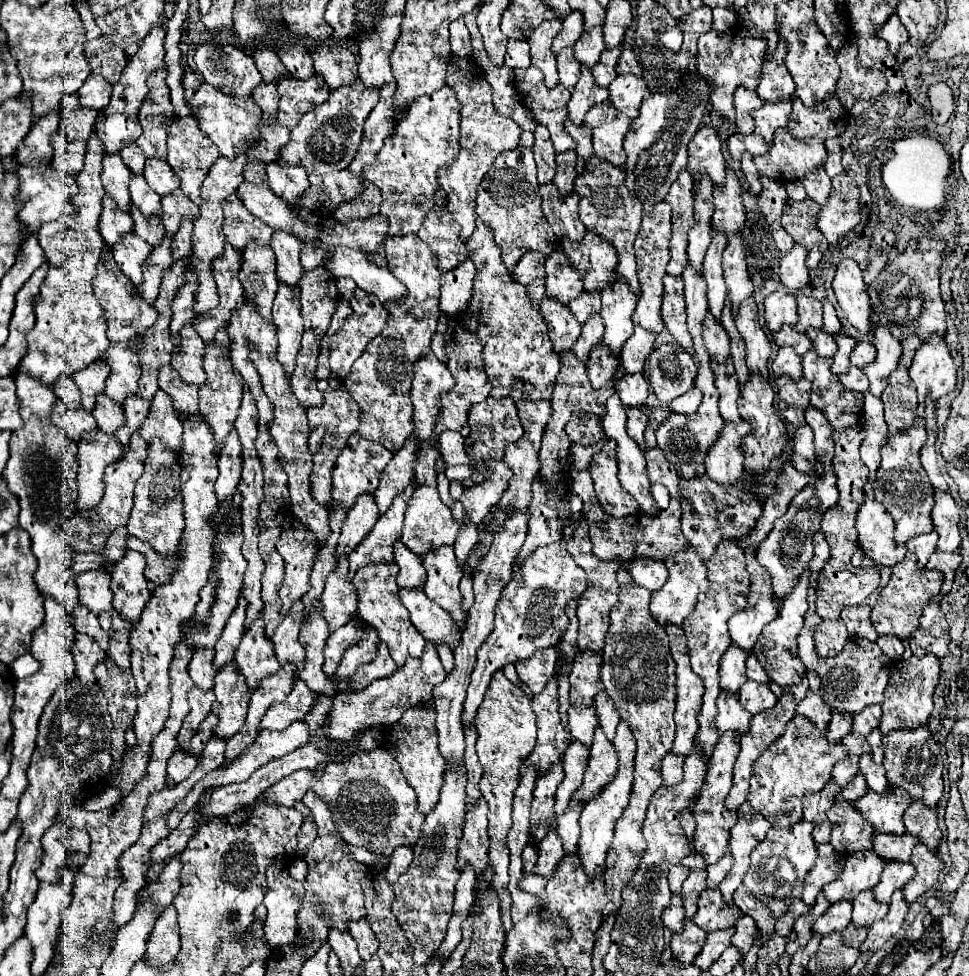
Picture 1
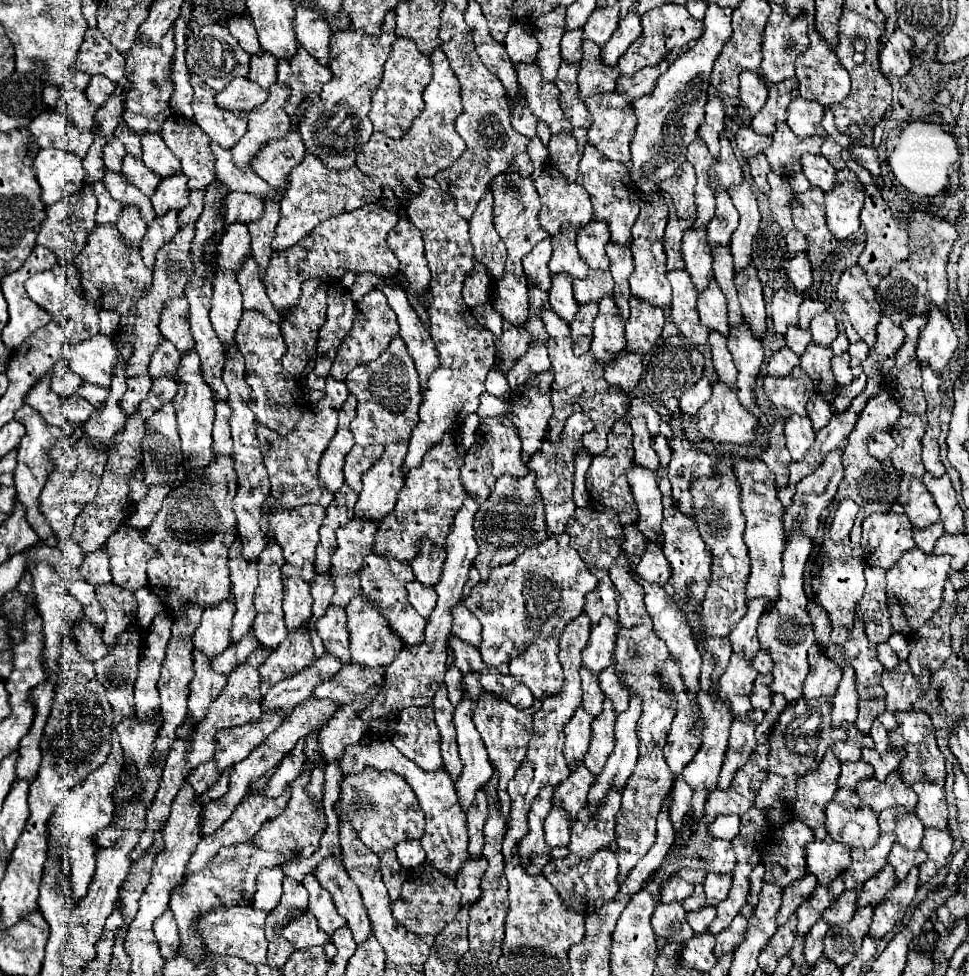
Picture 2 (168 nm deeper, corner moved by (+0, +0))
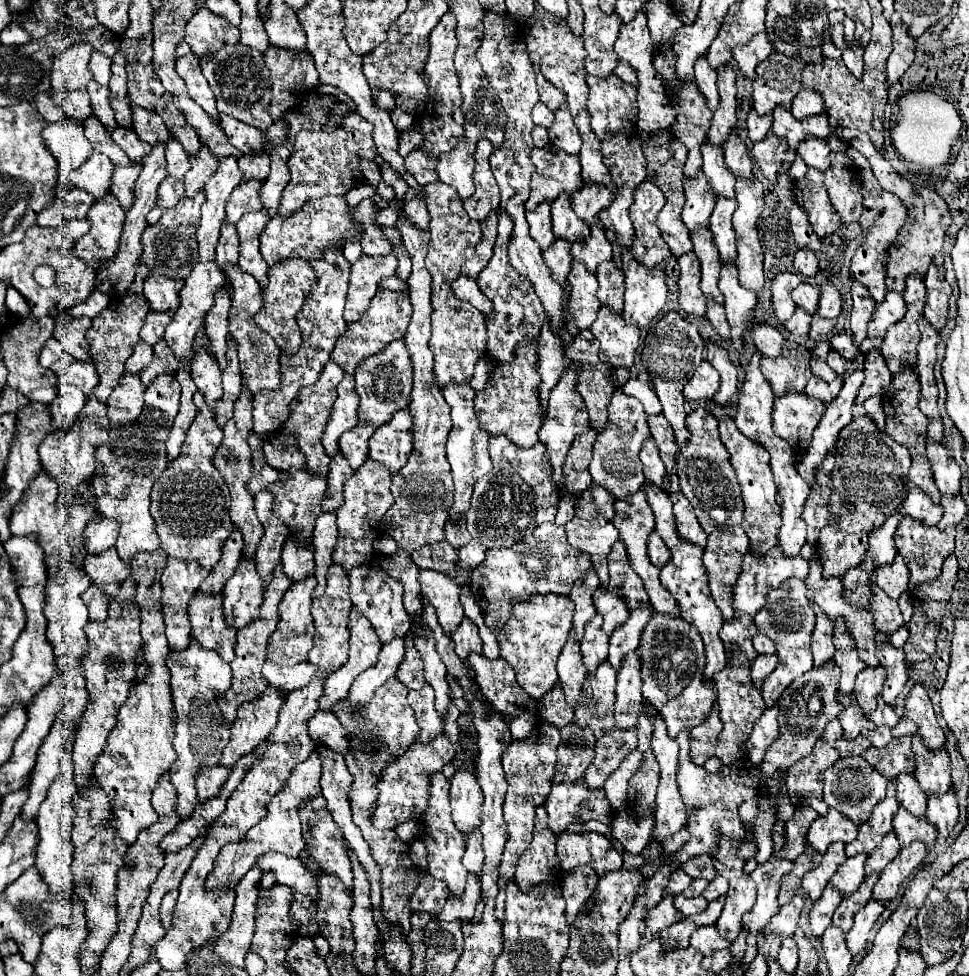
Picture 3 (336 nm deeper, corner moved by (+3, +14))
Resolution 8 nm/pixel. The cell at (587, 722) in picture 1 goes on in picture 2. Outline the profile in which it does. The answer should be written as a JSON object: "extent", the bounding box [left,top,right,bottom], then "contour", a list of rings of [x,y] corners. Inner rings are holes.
{"extent":[580,670,604,716],"contour":[[[580,670],[582,676],[582,704],[586,708],[586,712],[590,712],[592,716],[598,716],[602,712],[602,702],[604,702],[604,694],[598,686],[598,678],[594,678],[594,674],[590,674],[588,670]]]}

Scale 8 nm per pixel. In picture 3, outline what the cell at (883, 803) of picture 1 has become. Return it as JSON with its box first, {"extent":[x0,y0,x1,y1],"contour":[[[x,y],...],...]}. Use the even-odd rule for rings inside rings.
{"extent":[863,736,915,780],"contour":[[[911,736],[893,740],[893,744],[887,748],[869,748],[863,754],[863,758],[887,780],[893,780],[895,776],[899,776],[903,772],[907,772],[907,774],[915,772],[915,760],[913,760],[913,752],[911,752]]]}

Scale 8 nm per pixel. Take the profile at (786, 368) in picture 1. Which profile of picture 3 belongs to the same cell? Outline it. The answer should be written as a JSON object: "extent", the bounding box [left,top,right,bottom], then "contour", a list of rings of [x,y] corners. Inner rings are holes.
{"extent":[753,324,785,358],"contour":[[[757,324],[753,330],[753,340],[755,340],[757,350],[769,358],[777,358],[783,350],[783,342],[785,342],[781,332],[769,324]]]}

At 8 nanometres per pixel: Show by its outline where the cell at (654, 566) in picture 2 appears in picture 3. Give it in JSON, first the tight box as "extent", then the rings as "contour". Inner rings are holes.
{"extent":[647,532,671,566],"contour":[[[651,532],[649,536],[649,542],[647,542],[647,552],[649,552],[649,560],[655,564],[655,566],[663,566],[667,564],[667,560],[671,560],[671,552],[669,548],[663,544],[663,540],[659,540],[659,536],[655,532]]]}

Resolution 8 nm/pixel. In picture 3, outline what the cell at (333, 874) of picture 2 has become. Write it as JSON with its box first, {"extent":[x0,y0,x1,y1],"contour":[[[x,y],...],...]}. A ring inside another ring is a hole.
{"extent":[299,794,353,888],"contour":[[[319,794],[315,800],[309,800],[303,806],[303,812],[299,812],[301,820],[303,820],[303,838],[307,842],[307,854],[309,858],[323,870],[323,872],[333,872],[343,884],[345,888],[353,888],[353,872],[351,872],[351,860],[347,854],[347,846],[343,840],[343,832],[341,828],[331,820],[331,814],[325,808],[325,800]]]}

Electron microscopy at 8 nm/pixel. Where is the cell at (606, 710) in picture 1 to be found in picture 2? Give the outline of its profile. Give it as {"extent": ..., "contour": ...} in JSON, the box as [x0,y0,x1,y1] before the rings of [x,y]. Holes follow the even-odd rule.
{"extent":[600,664,628,714],"contour":[[[614,664],[608,666],[606,670],[602,670],[602,674],[600,674],[600,688],[612,700],[612,704],[616,708],[616,714],[626,710],[626,706],[628,706],[628,692],[622,688],[622,680],[616,676]]]}

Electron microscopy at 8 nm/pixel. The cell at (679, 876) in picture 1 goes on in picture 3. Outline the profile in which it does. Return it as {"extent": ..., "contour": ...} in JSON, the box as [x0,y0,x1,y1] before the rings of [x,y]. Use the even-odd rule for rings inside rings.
{"extent":[665,870,693,896],"contour":[[[679,870],[679,872],[675,872],[675,876],[671,876],[671,884],[667,884],[665,894],[673,894],[673,896],[677,896],[677,894],[681,894],[691,882],[693,882],[693,878],[687,876],[683,870]]]}

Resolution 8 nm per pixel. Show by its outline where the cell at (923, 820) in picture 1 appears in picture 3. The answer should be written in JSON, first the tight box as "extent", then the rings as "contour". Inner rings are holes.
{"extent":[913,736,951,796],"contour":[[[913,736],[915,778],[927,796],[941,796],[951,788],[951,766],[947,750],[929,752],[917,736]]]}

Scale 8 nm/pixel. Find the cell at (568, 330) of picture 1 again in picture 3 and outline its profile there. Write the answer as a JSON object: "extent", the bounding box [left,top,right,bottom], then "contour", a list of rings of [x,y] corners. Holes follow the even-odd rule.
{"extent":[543,240,571,286],"contour":[[[555,240],[547,252],[543,252],[543,262],[551,270],[551,278],[559,282],[561,286],[567,284],[567,276],[571,272],[571,254],[569,254],[569,244],[563,244],[563,240]]]}

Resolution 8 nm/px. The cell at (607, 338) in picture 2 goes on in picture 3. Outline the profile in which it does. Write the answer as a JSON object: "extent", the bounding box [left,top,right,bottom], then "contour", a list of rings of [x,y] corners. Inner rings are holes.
{"extent":[597,262,625,314],"contour":[[[603,262],[597,268],[597,280],[599,280],[599,300],[603,306],[611,308],[615,314],[623,312],[623,292],[625,292],[625,284],[623,284],[623,272],[615,268],[615,262]]]}

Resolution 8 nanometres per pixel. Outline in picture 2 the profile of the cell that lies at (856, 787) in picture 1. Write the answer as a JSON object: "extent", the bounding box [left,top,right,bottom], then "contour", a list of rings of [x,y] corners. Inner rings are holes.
{"extent":[838,760,874,788],"contour":[[[858,760],[858,762],[842,762],[842,774],[840,774],[838,786],[840,788],[844,788],[844,786],[846,788],[856,788],[856,784],[862,778],[870,776],[870,774],[874,774],[874,770],[870,770],[868,762],[862,762],[862,760]]]}

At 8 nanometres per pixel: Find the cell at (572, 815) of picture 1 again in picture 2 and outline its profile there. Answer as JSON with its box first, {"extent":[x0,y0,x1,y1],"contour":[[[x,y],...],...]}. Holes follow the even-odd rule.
{"extent":[552,762,594,820],"contour":[[[576,762],[570,778],[566,778],[566,782],[556,786],[552,804],[560,804],[572,816],[572,820],[576,820],[578,810],[586,806],[586,796],[592,784],[594,784],[594,774],[586,770],[584,762]]]}

